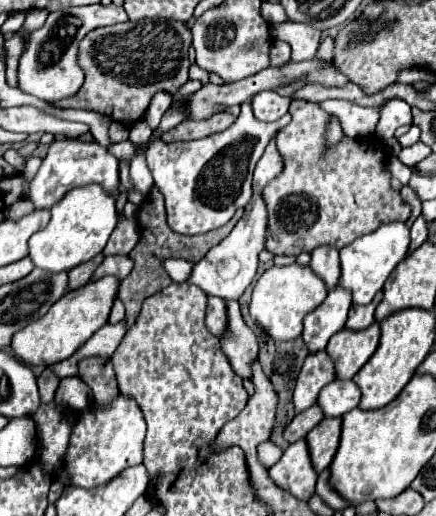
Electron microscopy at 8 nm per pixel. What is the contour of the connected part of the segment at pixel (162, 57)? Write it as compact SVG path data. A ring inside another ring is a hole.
M143 19L143 21L125 21L109 27L99 27L87 33L79 45L79 65L85 71L85 83L77 91L77 95L67 97L52 103L59 109L87 109L101 113L105 117L111 117L111 121L117 121L125 127L135 125L145 117L145 111L153 99L155 93L167 91L169 95L175 95L183 83L187 83L189 75L189 51L191 47L191 29L185 23L179 21L163 21L163 19Z

